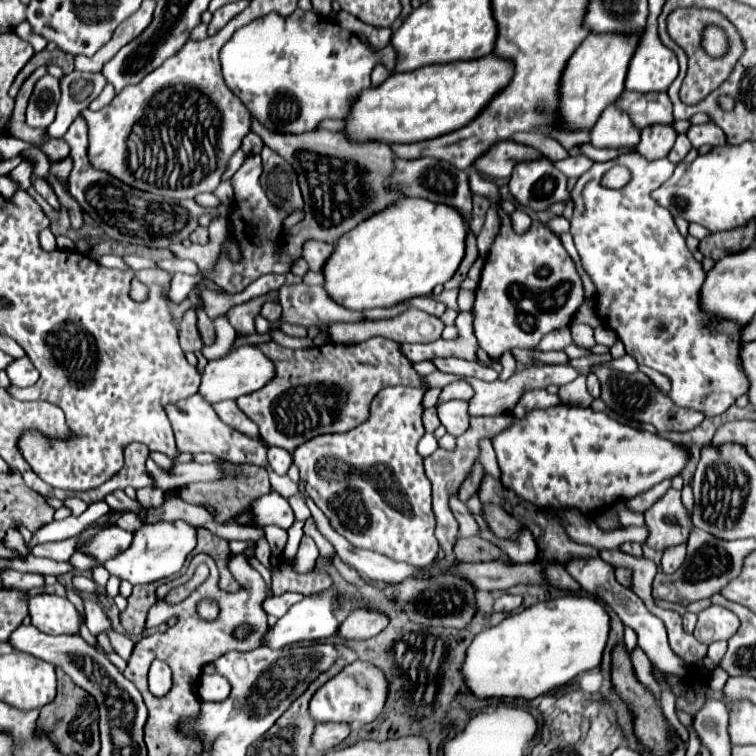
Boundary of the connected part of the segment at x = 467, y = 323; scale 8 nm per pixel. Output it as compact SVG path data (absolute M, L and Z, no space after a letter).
M460 311L454 325L458 329L458 337L456 339L438 339L432 343L406 343L402 345L404 353L408 359L412 359L414 363L424 361L424 359L434 359L434 357L462 357L468 361L476 361L476 353L480 349L478 339L474 335L474 315L472 311Z

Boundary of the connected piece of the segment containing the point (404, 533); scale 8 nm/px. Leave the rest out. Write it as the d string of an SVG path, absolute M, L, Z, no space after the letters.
M388 387L382 389L370 407L370 417L346 431L334 435L320 435L306 441L294 451L294 463L300 469L300 481L306 487L308 497L324 511L334 531L344 535L354 547L370 549L392 557L394 561L404 561L416 567L428 567L440 547L434 537L434 513L430 497L430 481L424 475L422 457L416 451L418 441L424 435L424 425L420 421L424 391L414 387Z

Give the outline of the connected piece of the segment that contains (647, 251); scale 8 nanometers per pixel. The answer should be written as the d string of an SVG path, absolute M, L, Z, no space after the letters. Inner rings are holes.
M626 153L606 163L594 163L572 189L574 215L570 221L570 233L582 257L584 269L598 287L596 313L612 331L616 331L626 347L626 353L632 355L640 365L648 365L672 379L670 397L676 401L676 405L696 409L706 417L712 417L724 413L738 395L748 391L748 379L742 373L738 357L738 339L742 327L726 319L720 319L718 323L714 321L710 325L710 319L700 313L698 291L706 273L686 249L684 237L678 233L668 209L656 205L656 201L650 197L650 193L672 175L674 167L676 165L668 159L648 161L638 153ZM614 165L624 165L632 173L630 181L622 189L610 189L600 183L604 173Z

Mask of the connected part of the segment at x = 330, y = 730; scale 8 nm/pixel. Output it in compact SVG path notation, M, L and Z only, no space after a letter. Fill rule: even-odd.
M318 723L312 735L312 747L316 751L328 751L340 745L350 733L346 723Z

